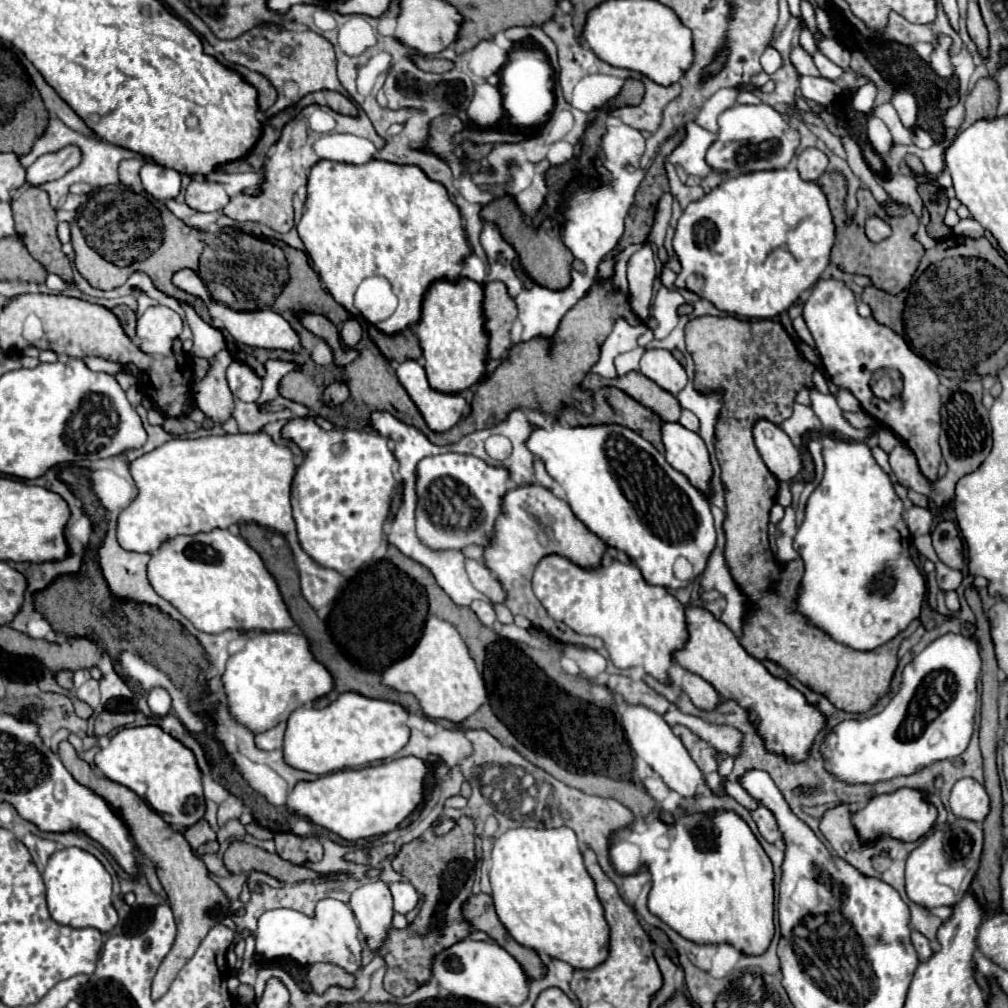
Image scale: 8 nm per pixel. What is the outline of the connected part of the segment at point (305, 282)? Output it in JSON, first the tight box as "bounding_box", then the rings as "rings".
{"bounding_box":[273,241,351,329],"rings":[[[277,241],[277,245],[285,251],[285,257],[289,261],[289,283],[285,285],[283,293],[273,303],[275,309],[307,309],[313,313],[329,315],[329,319],[341,329],[343,321],[351,317],[347,309],[343,309],[335,299],[323,291],[319,283],[317,271],[309,265],[309,259],[303,251],[297,251],[283,241]]]}

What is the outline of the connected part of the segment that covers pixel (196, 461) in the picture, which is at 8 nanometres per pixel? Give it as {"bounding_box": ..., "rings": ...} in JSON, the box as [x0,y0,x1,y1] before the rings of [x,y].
{"bounding_box":[117,433,345,611],"rings":[[[237,433],[171,439],[131,461],[129,471],[137,485],[137,497],[117,519],[117,543],[125,551],[155,553],[163,539],[175,535],[195,535],[199,531],[213,531],[217,527],[227,529],[235,523],[255,521],[271,527],[289,541],[301,577],[301,595],[315,611],[335,599],[345,579],[337,571],[315,567],[315,563],[299,551],[289,503],[291,475],[295,475],[293,453],[291,449],[273,443],[269,435]]]}

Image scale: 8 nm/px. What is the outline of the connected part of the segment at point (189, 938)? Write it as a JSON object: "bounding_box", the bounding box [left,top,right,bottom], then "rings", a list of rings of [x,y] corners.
{"bounding_box":[57,741,229,999],"rings":[[[67,741],[59,743],[57,755],[77,783],[89,787],[93,793],[97,793],[101,799],[105,799],[109,803],[109,807],[125,821],[129,835],[131,835],[131,841],[155,865],[157,877],[159,877],[159,881],[167,893],[167,901],[175,913],[177,937],[173,941],[171,951],[167,953],[159,971],[153,977],[153,999],[159,999],[169,989],[169,985],[175,979],[175,975],[179,973],[179,969],[193,957],[193,953],[197,951],[197,947],[199,947],[201,939],[207,935],[207,931],[213,925],[217,925],[221,921],[221,917],[229,915],[229,911],[227,911],[229,901],[227,901],[225,893],[217,887],[217,883],[209,877],[209,871],[205,869],[203,861],[199,857],[195,857],[187,839],[181,833],[173,831],[159,817],[157,811],[153,811],[143,799],[139,799],[139,795],[135,795],[131,789],[127,789],[123,785],[117,785],[117,783],[111,783],[109,779],[97,777],[91,771],[91,767],[77,755],[77,751]]]}

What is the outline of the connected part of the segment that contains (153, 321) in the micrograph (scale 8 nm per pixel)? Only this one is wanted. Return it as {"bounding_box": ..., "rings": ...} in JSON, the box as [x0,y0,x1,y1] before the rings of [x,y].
{"bounding_box":[137,305,181,355],"rings":[[[163,305],[149,307],[137,319],[137,335],[143,339],[141,349],[147,355],[171,355],[171,343],[175,337],[179,337],[181,329],[181,317]]]}

